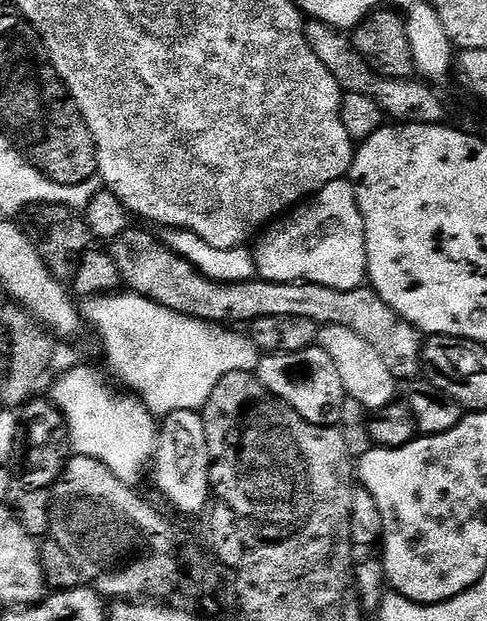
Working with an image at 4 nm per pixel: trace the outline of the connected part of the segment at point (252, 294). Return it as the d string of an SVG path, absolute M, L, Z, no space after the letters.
M128 228L110 243L109 253L123 277L122 285L128 291L147 297L165 308L176 310L187 317L216 324L250 324L265 316L302 316L321 326L340 326L357 332L381 356L397 380L415 380L420 377L423 364L424 335L409 324L370 285L356 290L338 290L312 282L214 282L171 249L162 237L154 238L147 230Z

